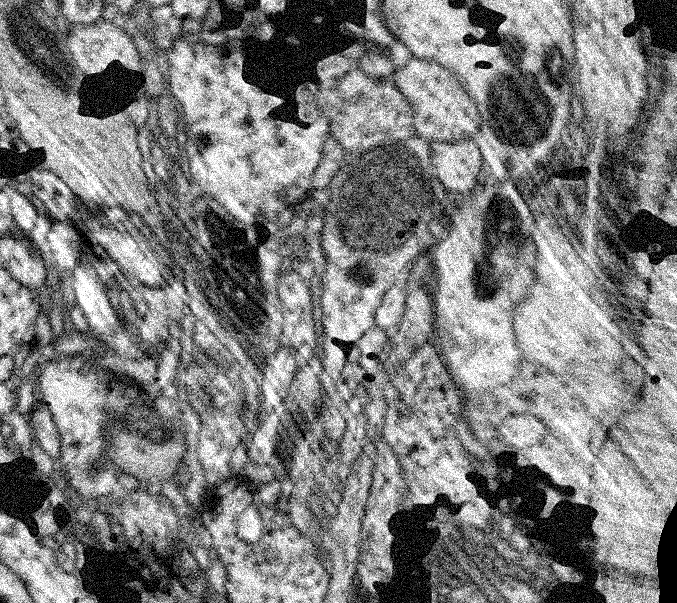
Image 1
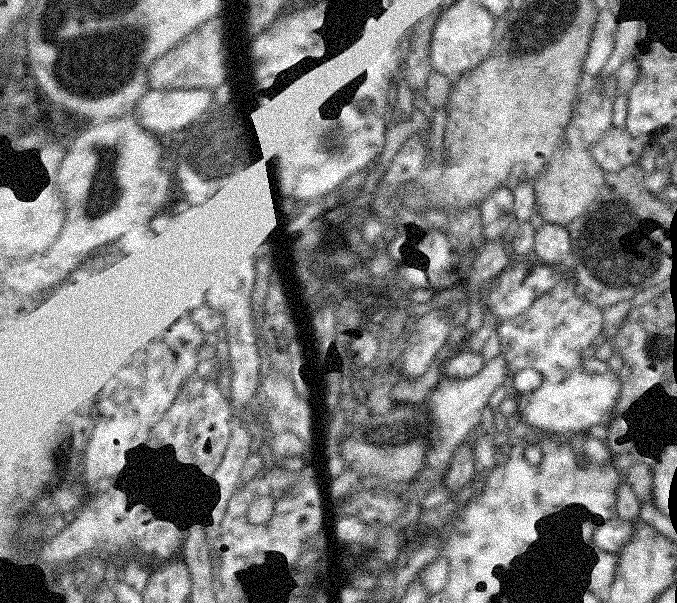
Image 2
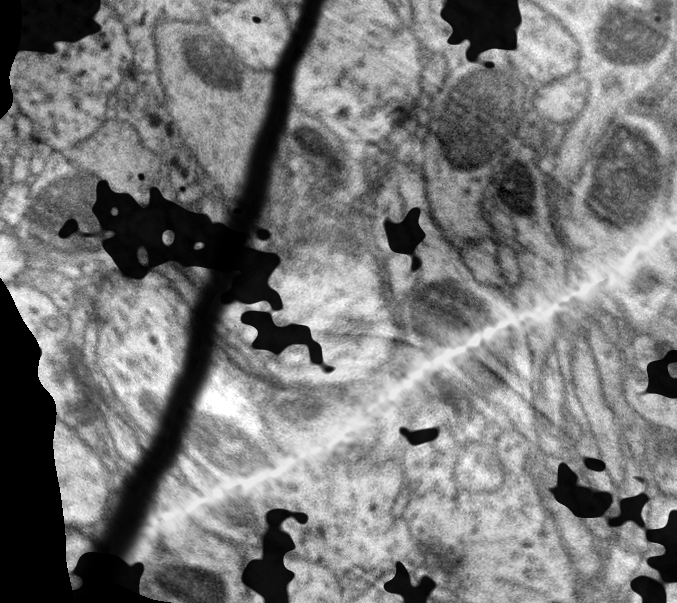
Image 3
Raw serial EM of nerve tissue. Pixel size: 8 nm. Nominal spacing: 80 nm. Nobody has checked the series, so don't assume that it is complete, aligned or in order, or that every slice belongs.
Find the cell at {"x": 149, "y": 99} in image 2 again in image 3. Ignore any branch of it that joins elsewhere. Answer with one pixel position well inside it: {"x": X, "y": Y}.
{"x": 561, "y": 100}

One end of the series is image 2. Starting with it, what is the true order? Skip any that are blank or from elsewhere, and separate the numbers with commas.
2, 1, 3

